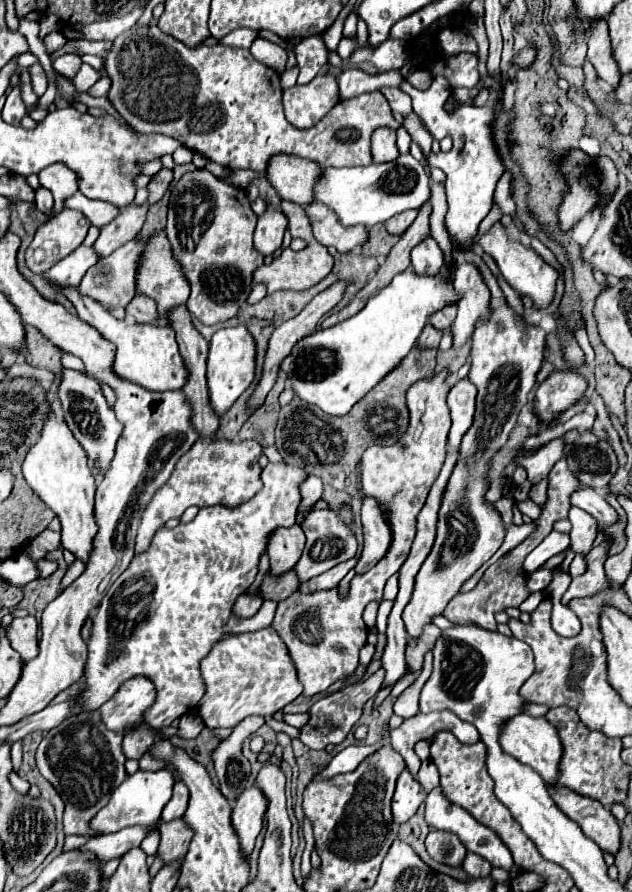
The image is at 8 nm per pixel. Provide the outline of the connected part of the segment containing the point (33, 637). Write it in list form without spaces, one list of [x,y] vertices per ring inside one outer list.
[[[33,616],[15,618],[11,626],[7,628],[7,636],[11,640],[11,646],[21,654],[21,658],[27,662],[39,654],[37,646],[37,620]]]

